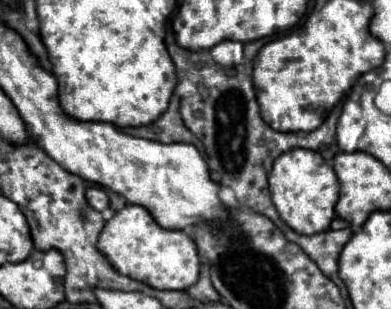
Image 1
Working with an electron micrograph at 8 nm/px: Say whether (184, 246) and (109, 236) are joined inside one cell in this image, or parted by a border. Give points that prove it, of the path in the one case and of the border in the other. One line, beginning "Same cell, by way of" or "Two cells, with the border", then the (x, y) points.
Same cell, by way of (185, 240), (153, 239), (145, 232), (113, 241)

